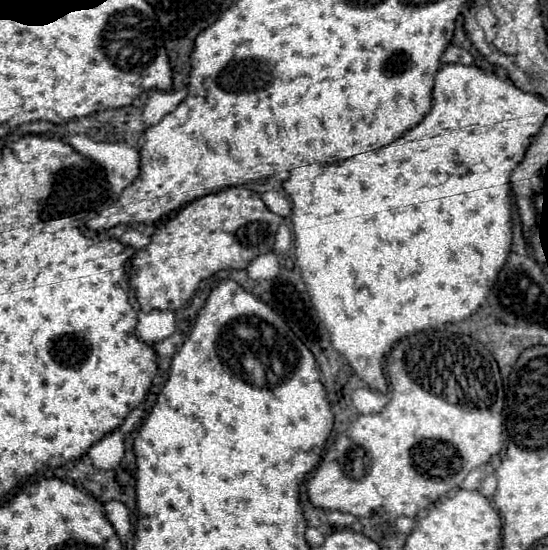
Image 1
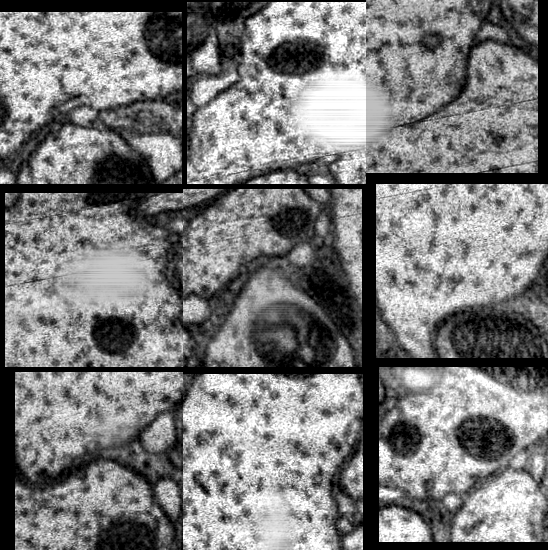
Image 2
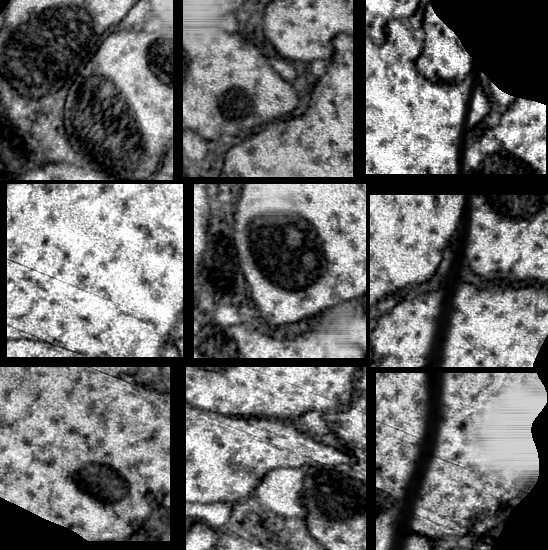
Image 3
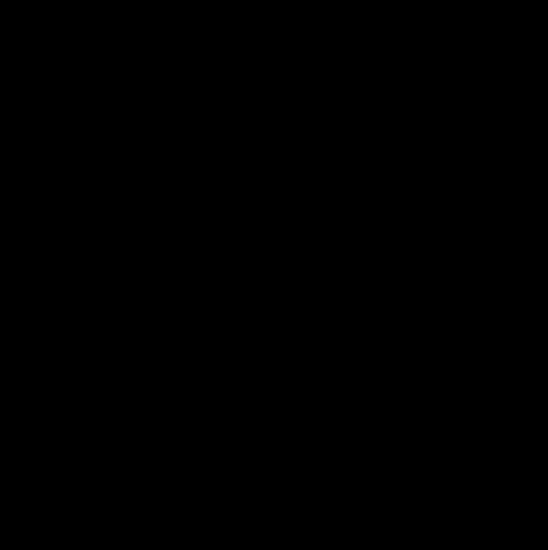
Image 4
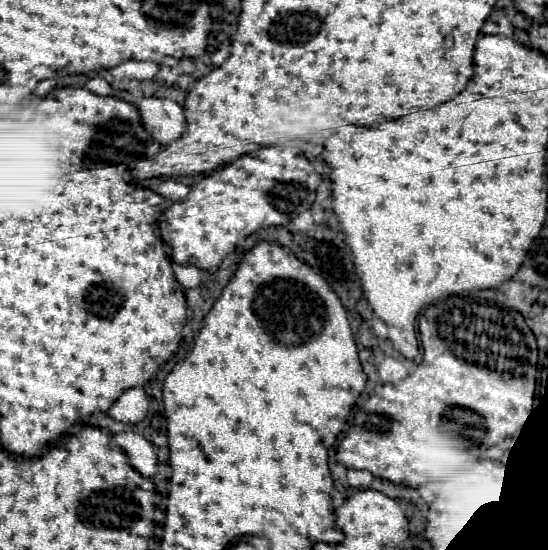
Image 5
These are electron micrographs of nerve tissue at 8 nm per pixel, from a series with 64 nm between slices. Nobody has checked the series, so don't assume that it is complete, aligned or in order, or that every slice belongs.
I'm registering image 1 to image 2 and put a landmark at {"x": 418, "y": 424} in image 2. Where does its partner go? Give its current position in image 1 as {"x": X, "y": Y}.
{"x": 370, "y": 448}

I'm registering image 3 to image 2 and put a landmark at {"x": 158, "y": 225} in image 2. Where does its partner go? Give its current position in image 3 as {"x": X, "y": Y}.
{"x": 339, "y": 437}

